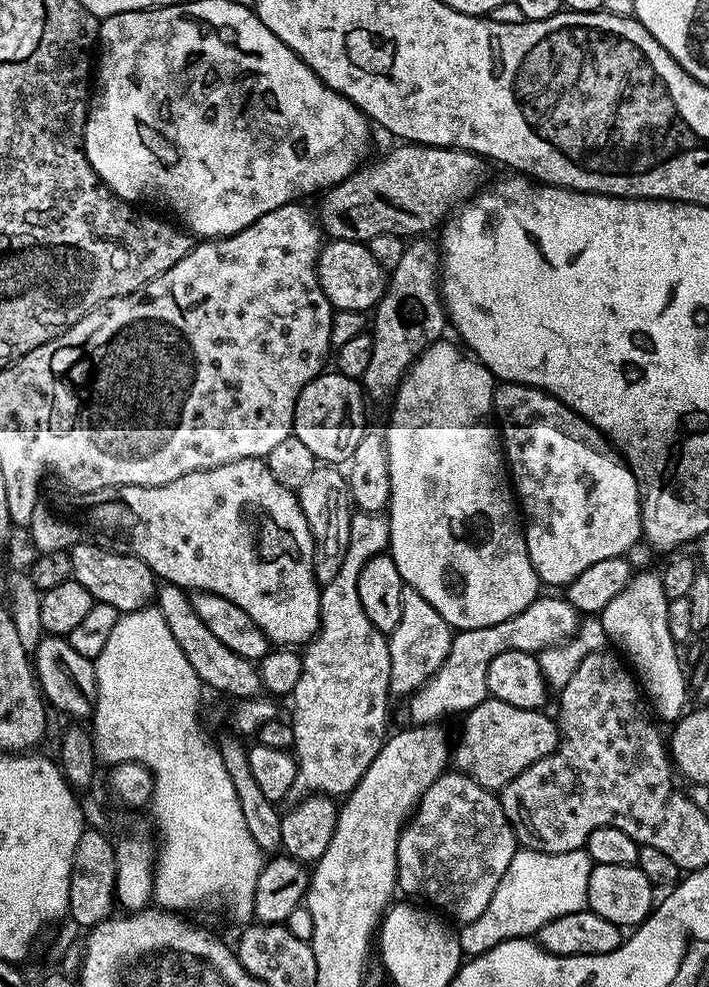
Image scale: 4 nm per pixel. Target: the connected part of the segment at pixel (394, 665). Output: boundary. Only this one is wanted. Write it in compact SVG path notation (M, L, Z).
M404 587L402 618L398 618L398 626L388 636L391 695L407 698L417 692L440 669L442 662L446 662L453 635L453 629L444 621L442 614L438 614L438 610L434 610L434 606L430 606L430 602L418 594L418 590Z

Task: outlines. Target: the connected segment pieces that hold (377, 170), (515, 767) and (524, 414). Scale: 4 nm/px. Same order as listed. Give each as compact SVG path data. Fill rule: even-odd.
M404 142L396 147L400 148L392 148L381 160L358 168L319 197L318 223L328 240L366 242L377 234L416 238L428 234L453 209L477 195L485 157L460 148L432 148L429 144Z
M484 700L478 706L474 706L463 717L464 725L460 728L460 741L454 744L454 768L457 772L464 773L474 782L478 782L484 788L499 790L505 788L522 770L534 766L546 754L550 754L560 744L560 730L555 719L547 716L547 711L535 708L519 708L510 706L510 702Z
M501 383L492 393L492 406L537 581L567 586L586 566L628 554L642 536L640 495L634 474L612 443L561 400L529 384Z

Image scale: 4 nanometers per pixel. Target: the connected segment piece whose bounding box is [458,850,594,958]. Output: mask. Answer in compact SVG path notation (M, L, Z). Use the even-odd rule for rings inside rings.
M517 850L490 906L474 922L459 929L460 951L465 957L481 956L486 950L507 940L519 940L539 933L546 922L562 918L562 914L583 912L588 908L588 887L594 865L587 851L546 854Z

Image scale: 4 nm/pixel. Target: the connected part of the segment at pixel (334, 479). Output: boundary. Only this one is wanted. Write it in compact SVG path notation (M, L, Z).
M318 466L314 474L302 482L298 495L316 543L316 581L323 586L338 574L338 566L342 566L348 545L348 523L352 521L354 505L348 495L345 473L336 466Z

